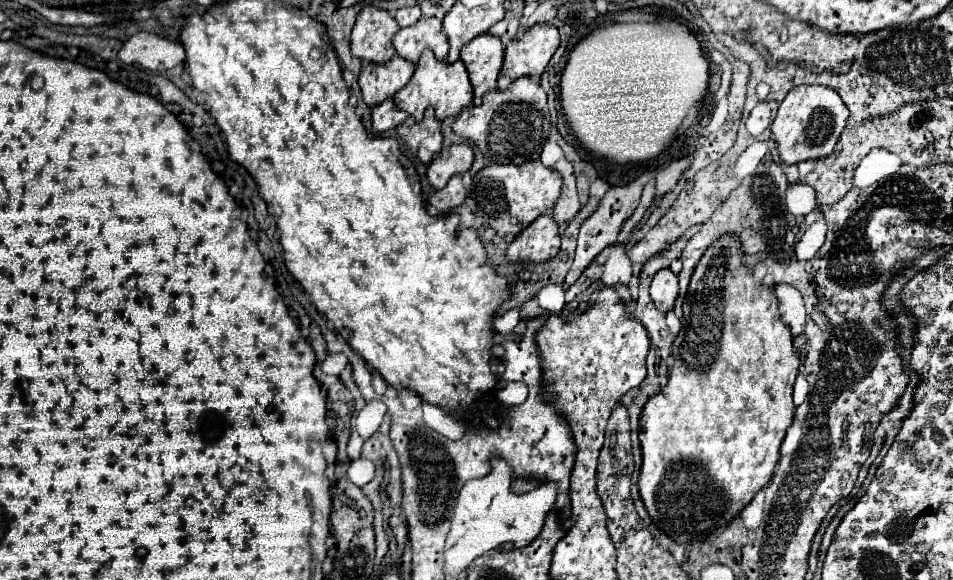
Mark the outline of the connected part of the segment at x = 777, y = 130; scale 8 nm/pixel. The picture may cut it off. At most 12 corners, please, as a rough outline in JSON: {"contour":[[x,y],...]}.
{"contour":[[796,86],[772,138],[784,164],[832,154],[848,118],[838,92]]}

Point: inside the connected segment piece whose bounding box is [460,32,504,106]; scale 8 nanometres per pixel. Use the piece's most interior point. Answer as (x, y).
(483, 57)

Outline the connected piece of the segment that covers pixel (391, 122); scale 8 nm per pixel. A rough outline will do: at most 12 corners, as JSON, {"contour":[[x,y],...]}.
{"contour":[[388,98],[372,108],[372,130],[395,128],[409,115]]}

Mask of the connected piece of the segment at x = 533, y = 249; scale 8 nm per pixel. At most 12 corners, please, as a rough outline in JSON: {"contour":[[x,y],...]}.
{"contour":[[550,214],[508,246],[508,260],[546,262],[560,252]]}

